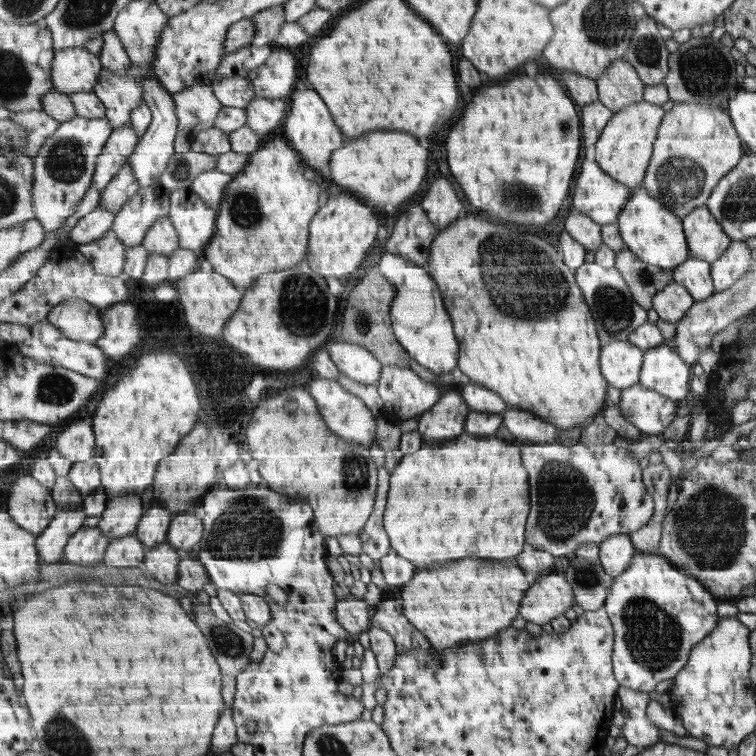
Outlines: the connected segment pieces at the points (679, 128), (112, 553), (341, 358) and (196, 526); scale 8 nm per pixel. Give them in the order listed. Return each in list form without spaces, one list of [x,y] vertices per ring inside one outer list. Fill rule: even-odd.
[[[708,103],[675,104],[663,118],[643,185],[653,198],[663,202],[673,214],[683,219],[699,206],[707,205],[714,188],[741,162],[746,150],[728,110]]]
[[[133,534],[131,537],[114,539],[106,551],[104,564],[115,568],[133,568],[145,561],[147,547]]]
[[[329,342],[325,347],[331,353],[331,358],[339,367],[346,379],[361,382],[361,384],[379,383],[383,374],[382,362],[364,346],[353,343]]]
[[[199,511],[181,513],[174,517],[168,543],[186,557],[204,538],[204,522]]]

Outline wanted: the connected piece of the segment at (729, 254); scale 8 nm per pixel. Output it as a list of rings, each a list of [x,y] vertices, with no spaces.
[[[732,241],[726,253],[712,264],[716,292],[730,289],[751,270],[753,262],[753,250],[749,244],[745,244],[745,241]]]

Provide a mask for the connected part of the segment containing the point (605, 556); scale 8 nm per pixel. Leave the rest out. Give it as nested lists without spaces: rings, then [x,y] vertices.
[[[617,534],[600,546],[600,562],[607,574],[615,578],[623,574],[634,560],[638,550],[628,535]]]

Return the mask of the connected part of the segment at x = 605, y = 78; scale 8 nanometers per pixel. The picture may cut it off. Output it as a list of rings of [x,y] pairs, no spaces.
[[[625,59],[615,61],[597,82],[599,100],[614,113],[644,100],[647,84]]]

